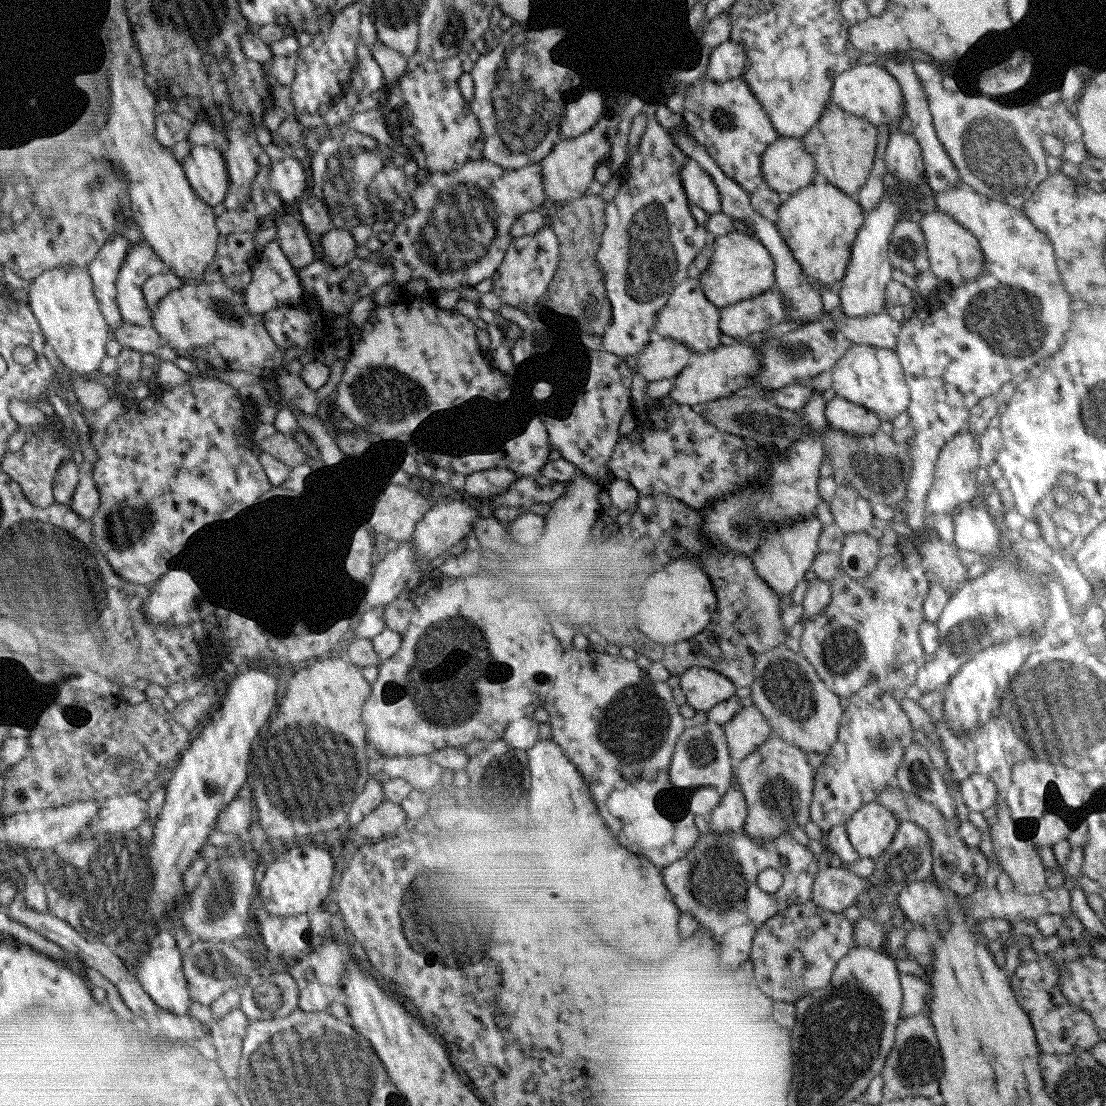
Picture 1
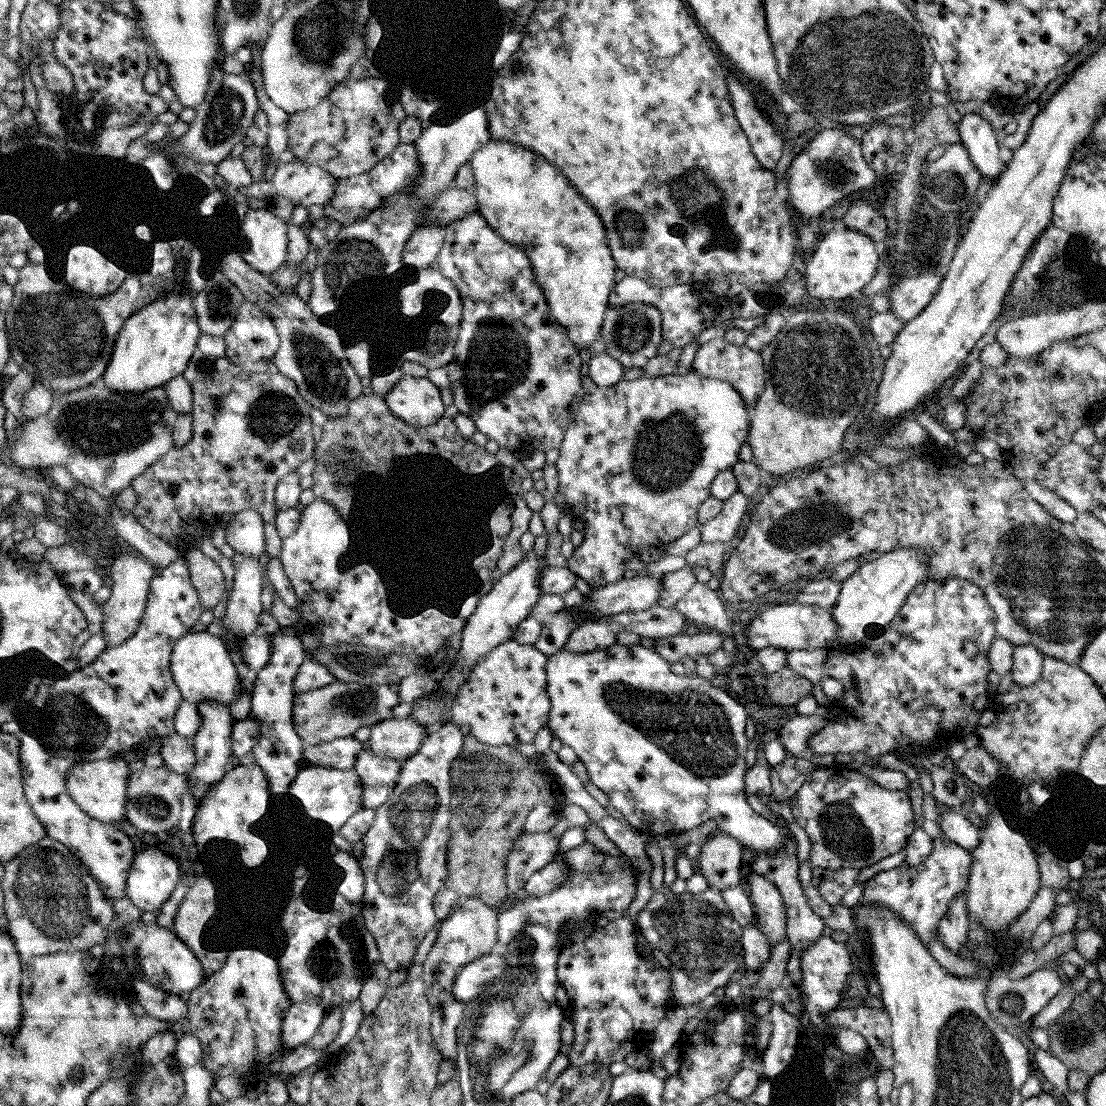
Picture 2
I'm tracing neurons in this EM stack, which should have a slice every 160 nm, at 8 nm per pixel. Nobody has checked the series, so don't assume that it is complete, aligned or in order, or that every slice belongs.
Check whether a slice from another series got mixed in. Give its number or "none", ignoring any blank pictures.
none

